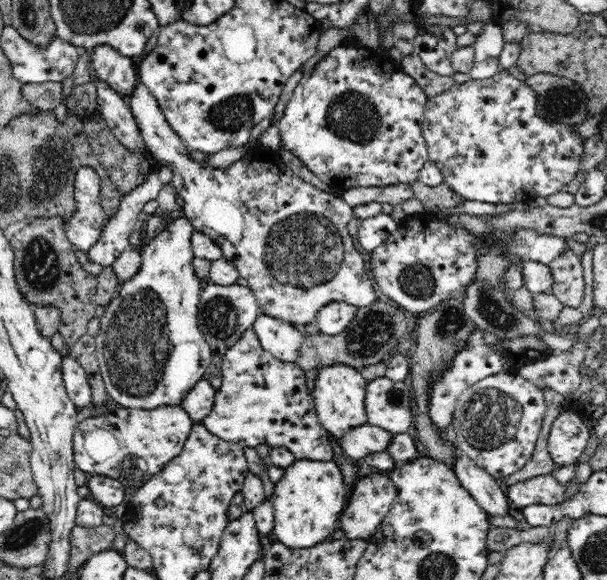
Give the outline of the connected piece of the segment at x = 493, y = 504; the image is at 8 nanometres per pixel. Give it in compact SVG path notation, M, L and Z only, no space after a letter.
M459 454L453 472L459 482L471 493L477 504L490 516L505 516L509 512L509 499L501 490L497 479L477 466L471 458Z

